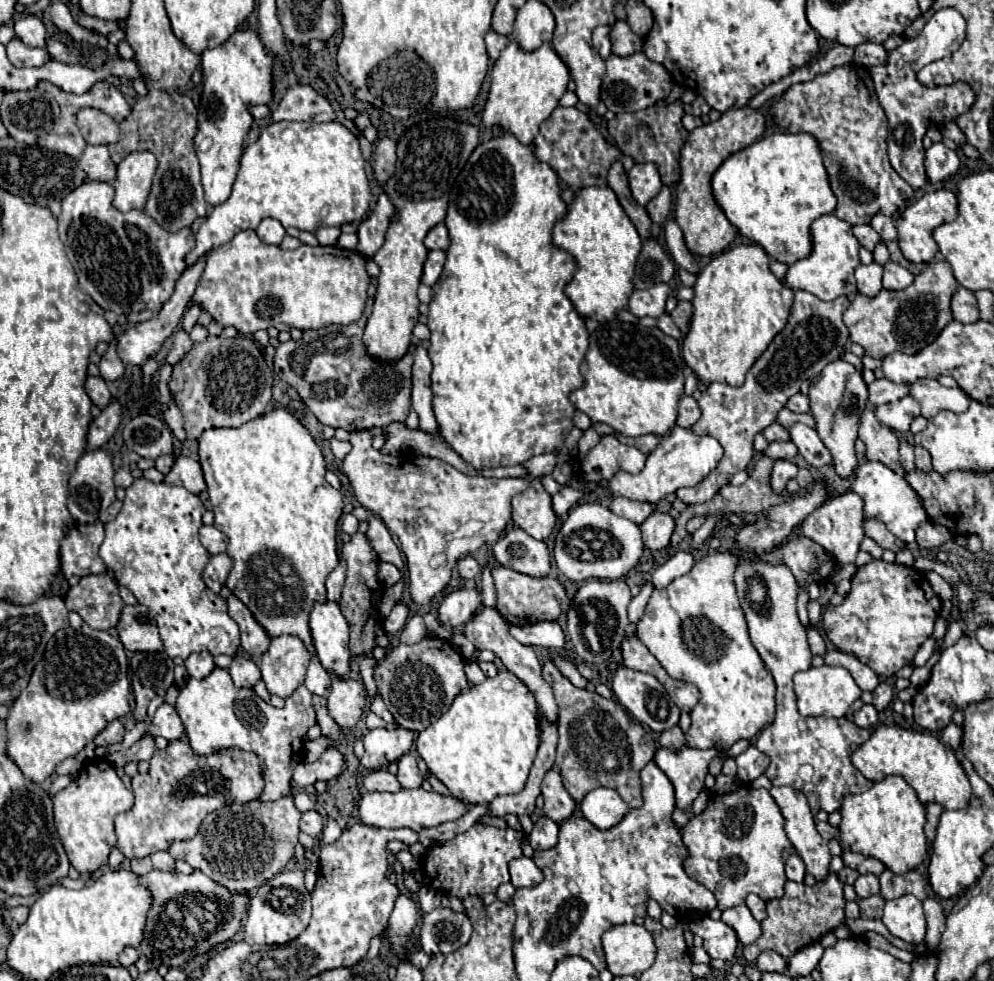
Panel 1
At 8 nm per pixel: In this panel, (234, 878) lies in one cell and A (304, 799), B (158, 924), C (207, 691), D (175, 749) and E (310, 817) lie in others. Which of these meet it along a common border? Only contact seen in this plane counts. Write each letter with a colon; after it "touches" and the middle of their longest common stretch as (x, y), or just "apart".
A: touches (294, 804)
B: touches (221, 883)
C: touches (273, 800)
D: touches (206, 816)
E: touches (298, 822)

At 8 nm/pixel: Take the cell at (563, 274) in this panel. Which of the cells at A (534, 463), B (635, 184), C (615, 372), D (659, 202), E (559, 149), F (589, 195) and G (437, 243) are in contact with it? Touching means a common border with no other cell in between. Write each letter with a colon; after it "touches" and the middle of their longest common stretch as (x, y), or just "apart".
A: touches (537, 455)
B: apart
C: touches (580, 375)
D: apart
E: touches (545, 163)
F: touches (572, 259)
G: touches (448, 234)

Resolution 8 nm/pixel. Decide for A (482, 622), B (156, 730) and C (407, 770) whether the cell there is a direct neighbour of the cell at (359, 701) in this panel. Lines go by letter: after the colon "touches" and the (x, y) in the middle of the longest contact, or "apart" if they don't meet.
A: apart
B: apart
C: apart

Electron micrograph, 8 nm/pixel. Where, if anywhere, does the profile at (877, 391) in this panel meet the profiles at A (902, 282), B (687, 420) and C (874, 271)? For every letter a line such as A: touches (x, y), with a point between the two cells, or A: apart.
A: apart
B: apart
C: apart

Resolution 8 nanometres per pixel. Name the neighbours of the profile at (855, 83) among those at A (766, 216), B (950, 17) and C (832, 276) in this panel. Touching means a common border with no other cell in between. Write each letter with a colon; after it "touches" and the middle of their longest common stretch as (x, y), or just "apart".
A: touches (822, 162)
B: touches (888, 133)
C: touches (842, 219)

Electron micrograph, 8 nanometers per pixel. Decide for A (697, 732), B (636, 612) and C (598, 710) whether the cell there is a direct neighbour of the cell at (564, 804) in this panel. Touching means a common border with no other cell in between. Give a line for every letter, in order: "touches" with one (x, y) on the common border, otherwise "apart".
A: apart
B: apart
C: touches (564, 785)

